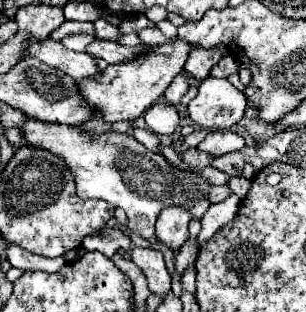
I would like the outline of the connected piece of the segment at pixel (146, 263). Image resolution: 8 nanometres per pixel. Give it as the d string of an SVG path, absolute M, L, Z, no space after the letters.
M132 248L130 258L142 268L148 278L150 292L168 294L170 292L170 274L164 266L164 256L154 248Z

